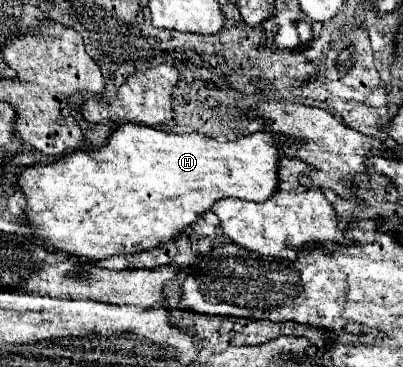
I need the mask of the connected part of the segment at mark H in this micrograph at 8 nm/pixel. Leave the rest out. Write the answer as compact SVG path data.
M136 123L120 125L100 151L76 151L50 165L34 165L18 173L18 185L28 199L26 217L34 227L34 235L80 257L110 259L114 255L132 255L158 245L166 245L178 237L218 199L238 197L246 201L266 201L278 191L278 163L284 155L282 147L296 143L294 137L274 133L254 133L238 141L216 141L200 133L176 135Z

